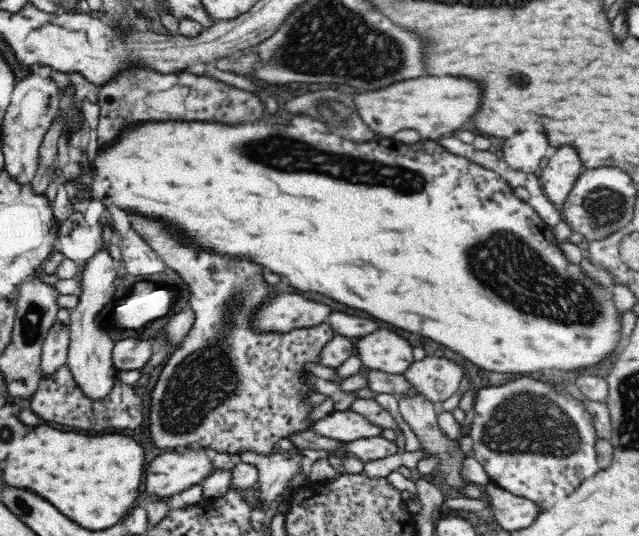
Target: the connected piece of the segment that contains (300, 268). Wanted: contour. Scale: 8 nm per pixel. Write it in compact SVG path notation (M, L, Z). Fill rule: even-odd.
M247 121L247 122L236 122L236 124L224 124L224 122L146 122L146 124L140 124L140 126L130 126L126 130L122 130L120 138L104 148L98 150L96 158L87 163L78 162L80 173L72 180L74 186L77 187L78 191L84 191L88 193L88 200L98 200L104 205L104 208L112 204L120 208L120 210L126 210L126 212L138 212L138 214L144 214L148 218L162 218L164 222L176 226L182 234L184 234L184 242L190 242L194 246L200 246L204 250L212 250L214 254L228 254L232 258L240 258L240 260L252 260L260 266L264 266L266 270L274 272L274 274L280 274L280 276L286 276L288 282L298 288L298 290L310 290L310 292L320 292L324 294L326 298L332 298L340 304L346 304L346 306L352 306L352 308L358 308L362 312L368 312L372 314L374 318L378 320L384 320L388 324L394 324L398 328L404 328L408 332L414 332L414 334L420 334L420 336L426 336L426 338L432 338L436 342L440 342L458 352L468 361L476 364L484 370L488 370L495 373L532 373L532 374L552 374L558 372L559 370L568 370L568 372L576 372L576 370L584 370L584 368L590 369L594 366L598 366L600 362L604 362L606 358L610 358L610 354L618 348L620 344L620 312L616 311L614 308L614 302L612 302L612 287L608 288L599 286L595 284L584 272L581 270L581 266L574 266L574 264L569 264L568 261L562 256L562 252L559 248L559 243L552 233L550 225L544 224L540 215L529 203L520 201L518 197L514 194L514 190L504 178L500 177L498 173L488 170L484 167L478 166L476 163L468 160L467 158L456 156L452 154L444 147L440 146L440 143L434 141L428 141L427 139L420 140L416 144L404 144L398 142L396 139L388 140L388 138L378 138L378 140L370 140L364 142L364 144L358 144L358 142L350 142L346 140L345 137L336 136L335 134L322 134L322 132L306 132L306 130L300 130L293 125L283 125L283 124L270 124L268 121ZM89 174L92 176L92 184L83 181L83 176Z

